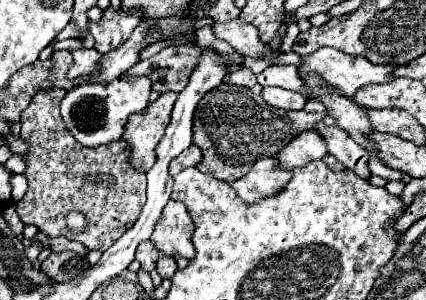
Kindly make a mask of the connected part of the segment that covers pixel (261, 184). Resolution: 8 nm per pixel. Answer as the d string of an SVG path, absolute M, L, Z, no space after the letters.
M260 159L252 165L252 169L244 177L240 177L230 185L240 195L242 201L252 205L260 199L268 199L278 191L282 191L290 179L292 171L282 169L276 159Z

